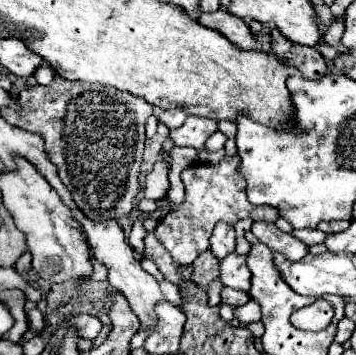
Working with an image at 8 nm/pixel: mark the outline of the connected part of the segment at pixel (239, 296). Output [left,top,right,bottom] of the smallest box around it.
[221,286,249,306]

